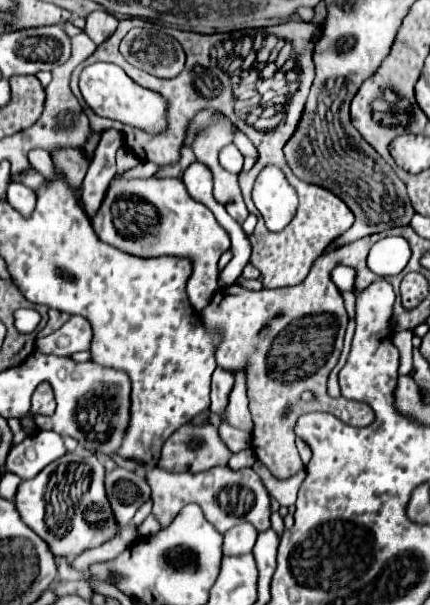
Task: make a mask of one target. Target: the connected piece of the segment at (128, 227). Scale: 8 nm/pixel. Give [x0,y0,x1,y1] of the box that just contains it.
[92,146,230,312]

